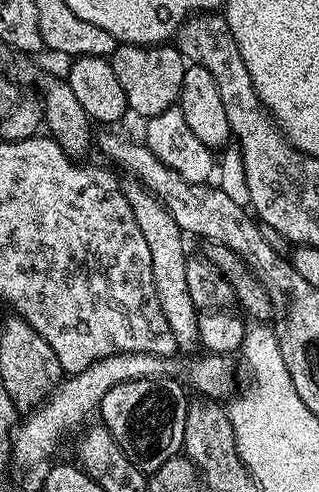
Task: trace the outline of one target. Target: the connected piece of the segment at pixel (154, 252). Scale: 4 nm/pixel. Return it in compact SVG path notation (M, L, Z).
M144 190L137 191L131 193L129 202L134 218L142 229L142 236L150 247L152 282L155 284L156 298L171 331L174 332L177 349L184 352L184 349L191 342L195 343L200 336L196 323L198 309L190 300L190 292L186 288L185 264L188 254L184 252L184 234L168 210L152 194Z

